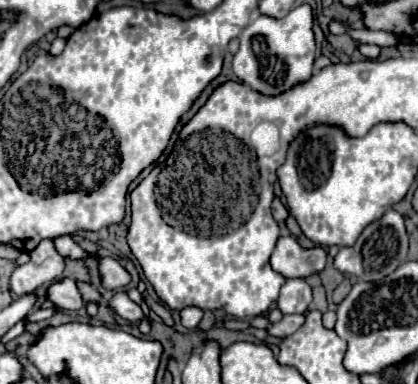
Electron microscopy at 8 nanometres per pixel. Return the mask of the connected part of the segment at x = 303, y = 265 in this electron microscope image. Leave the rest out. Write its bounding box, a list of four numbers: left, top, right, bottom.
[270,235,326,277]

